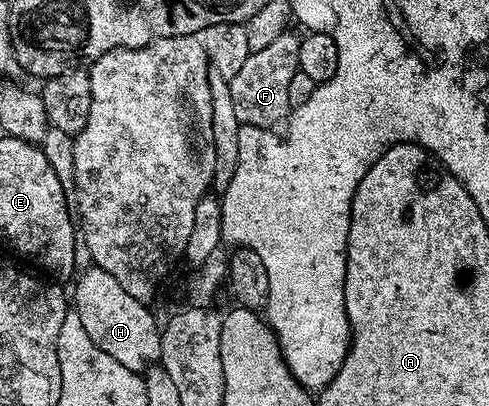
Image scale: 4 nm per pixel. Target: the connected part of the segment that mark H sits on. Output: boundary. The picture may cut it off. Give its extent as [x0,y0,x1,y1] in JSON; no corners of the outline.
[73,267,161,371]

